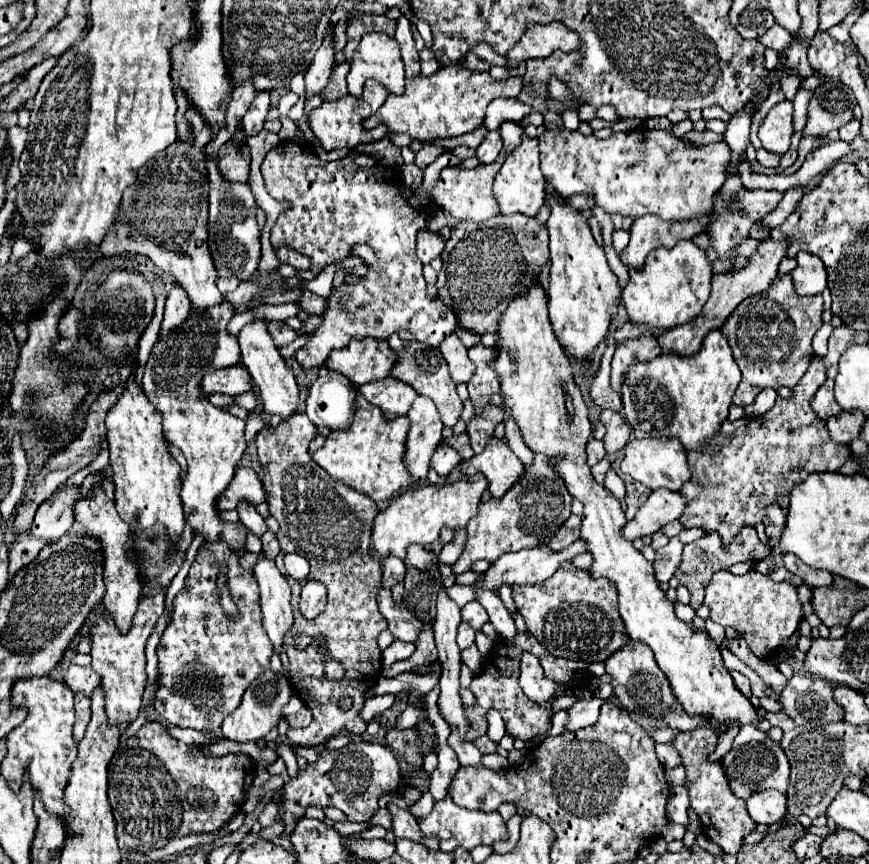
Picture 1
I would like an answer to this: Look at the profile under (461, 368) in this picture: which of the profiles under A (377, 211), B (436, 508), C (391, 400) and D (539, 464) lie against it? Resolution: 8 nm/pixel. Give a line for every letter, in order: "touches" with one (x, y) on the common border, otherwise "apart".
A: touches (443, 338)
B: apart
C: apart
D: apart

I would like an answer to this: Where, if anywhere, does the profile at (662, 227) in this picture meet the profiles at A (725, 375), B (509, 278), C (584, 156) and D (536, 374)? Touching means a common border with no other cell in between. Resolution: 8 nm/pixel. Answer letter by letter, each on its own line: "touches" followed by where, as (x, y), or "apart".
A: apart
B: apart
C: touches (672, 219)
D: apart

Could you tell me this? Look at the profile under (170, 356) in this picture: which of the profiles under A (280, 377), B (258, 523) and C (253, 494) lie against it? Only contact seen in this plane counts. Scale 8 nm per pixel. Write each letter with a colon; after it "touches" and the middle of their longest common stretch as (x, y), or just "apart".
A: touches (239, 347)
B: touches (244, 524)
C: touches (226, 488)

